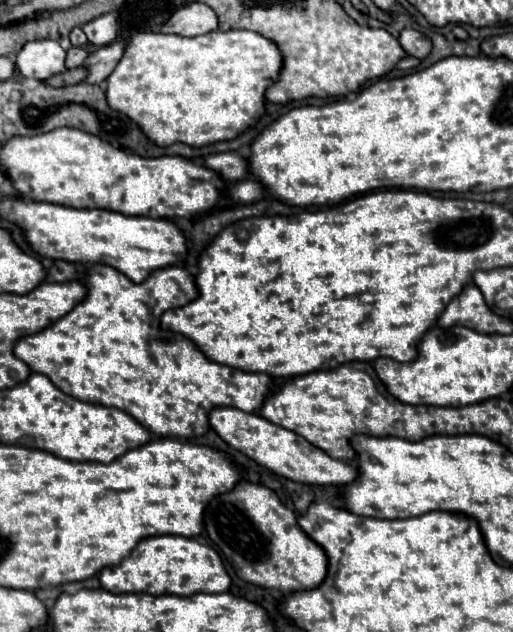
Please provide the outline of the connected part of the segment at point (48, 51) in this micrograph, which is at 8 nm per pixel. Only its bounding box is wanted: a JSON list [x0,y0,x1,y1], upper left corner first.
[16,40,66,80]

